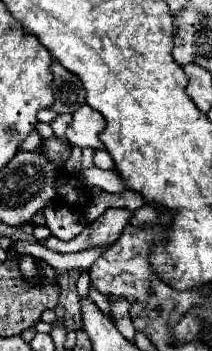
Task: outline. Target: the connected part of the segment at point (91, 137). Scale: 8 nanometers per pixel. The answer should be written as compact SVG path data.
M82 105L76 113L74 113L74 121L68 125L66 129L66 137L70 141L70 145L76 147L92 147L92 149L104 149L102 141L100 141L100 133L106 127L106 119L92 109L90 105Z

